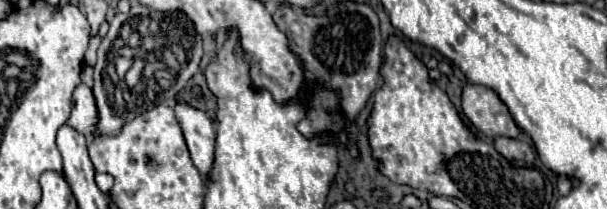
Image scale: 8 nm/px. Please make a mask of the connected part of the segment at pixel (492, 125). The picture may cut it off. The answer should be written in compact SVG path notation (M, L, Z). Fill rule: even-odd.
M465 85L461 93L461 109L467 119L487 137L517 137L519 127L499 95L483 85Z

